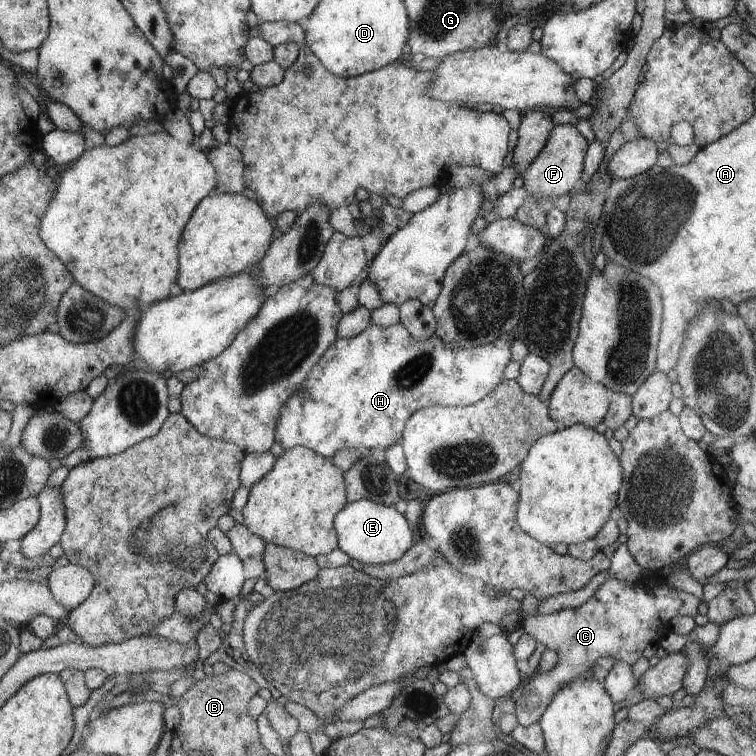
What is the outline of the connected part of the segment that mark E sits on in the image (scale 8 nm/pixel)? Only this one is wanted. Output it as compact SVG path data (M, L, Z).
M369 500L347 503L335 516L335 529L339 537L338 548L363 565L390 564L400 560L412 548L414 534L408 520L392 505L374 504Z

